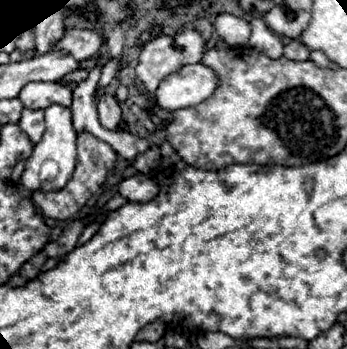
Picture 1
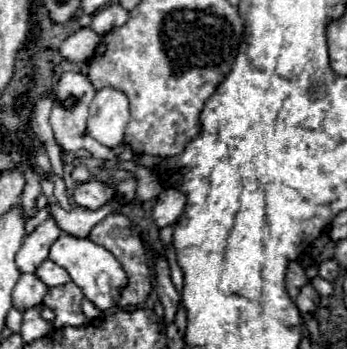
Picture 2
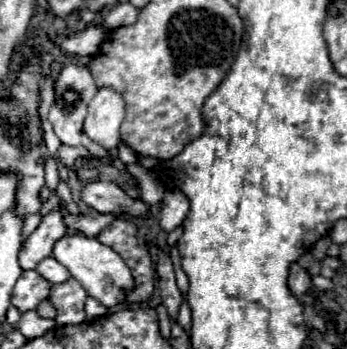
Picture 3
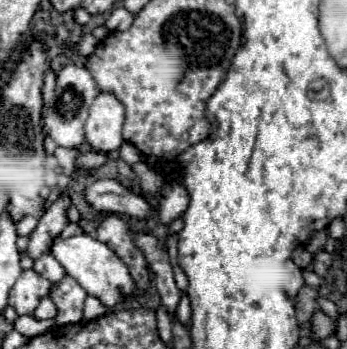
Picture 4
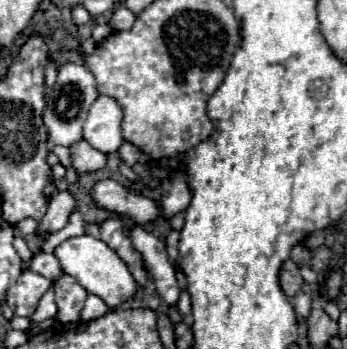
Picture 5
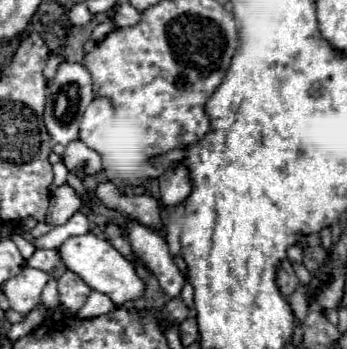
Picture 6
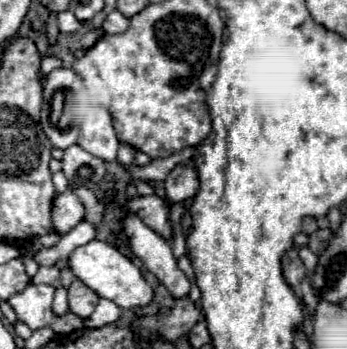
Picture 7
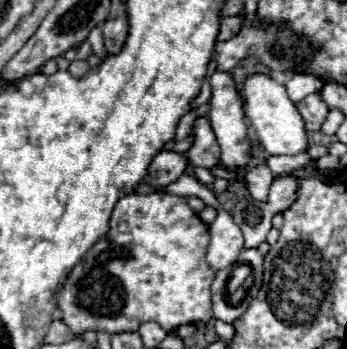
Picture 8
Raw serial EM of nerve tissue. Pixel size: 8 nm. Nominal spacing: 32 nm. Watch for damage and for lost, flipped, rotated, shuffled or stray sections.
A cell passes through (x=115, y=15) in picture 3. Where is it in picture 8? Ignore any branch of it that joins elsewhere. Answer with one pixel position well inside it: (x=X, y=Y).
(x=151, y=334)

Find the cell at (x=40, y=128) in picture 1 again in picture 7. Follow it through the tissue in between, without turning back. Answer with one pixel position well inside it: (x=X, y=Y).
(x=49, y=275)

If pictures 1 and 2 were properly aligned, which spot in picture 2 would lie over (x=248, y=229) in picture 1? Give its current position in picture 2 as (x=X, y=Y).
(x=258, y=137)

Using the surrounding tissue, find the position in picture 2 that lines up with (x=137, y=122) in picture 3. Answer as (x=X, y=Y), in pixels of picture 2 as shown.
(x=141, y=123)

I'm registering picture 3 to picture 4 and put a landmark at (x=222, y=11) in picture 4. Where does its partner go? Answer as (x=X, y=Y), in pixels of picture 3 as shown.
(x=223, y=12)

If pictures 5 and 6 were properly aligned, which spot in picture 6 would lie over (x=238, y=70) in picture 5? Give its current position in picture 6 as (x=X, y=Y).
(x=238, y=73)

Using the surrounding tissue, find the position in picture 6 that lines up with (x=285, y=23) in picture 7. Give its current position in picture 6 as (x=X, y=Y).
(x=296, y=34)

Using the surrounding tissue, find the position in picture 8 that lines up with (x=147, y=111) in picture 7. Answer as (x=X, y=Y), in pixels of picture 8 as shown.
(x=167, y=242)

